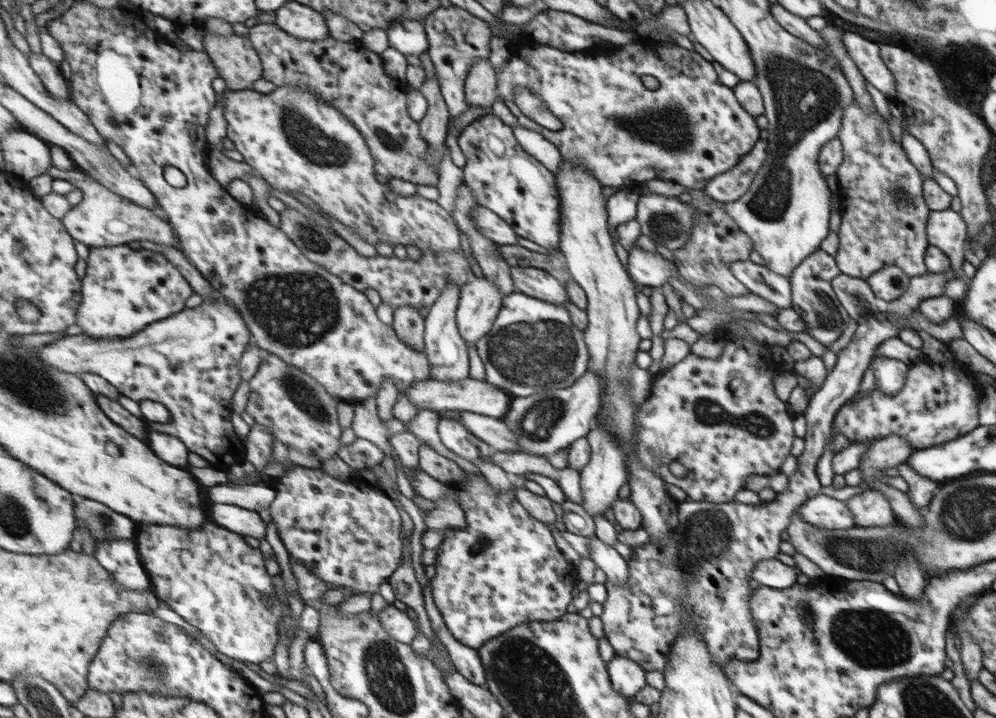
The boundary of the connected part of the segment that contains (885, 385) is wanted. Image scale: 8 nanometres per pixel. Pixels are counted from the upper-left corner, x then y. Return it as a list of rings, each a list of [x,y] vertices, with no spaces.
[[[874,356],[869,366],[873,372],[877,390],[890,397],[904,385],[905,375],[909,372],[909,366],[902,361],[884,356]]]

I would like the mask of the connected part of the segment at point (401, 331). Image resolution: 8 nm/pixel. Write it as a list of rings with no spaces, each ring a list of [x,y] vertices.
[[[401,306],[394,311],[394,329],[415,350],[425,351],[426,318],[414,306]]]

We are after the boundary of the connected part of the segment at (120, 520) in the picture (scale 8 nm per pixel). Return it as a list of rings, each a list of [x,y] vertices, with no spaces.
[[[84,498],[76,506],[78,526],[90,530],[96,544],[110,538],[133,538],[135,522],[124,514],[117,514],[109,506]]]

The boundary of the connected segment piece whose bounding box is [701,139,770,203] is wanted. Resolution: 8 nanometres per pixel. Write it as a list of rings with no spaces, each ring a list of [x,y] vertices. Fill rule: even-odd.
[[[757,140],[751,152],[737,165],[709,180],[701,195],[727,203],[737,200],[748,189],[762,162],[768,159],[769,145],[767,140]]]

